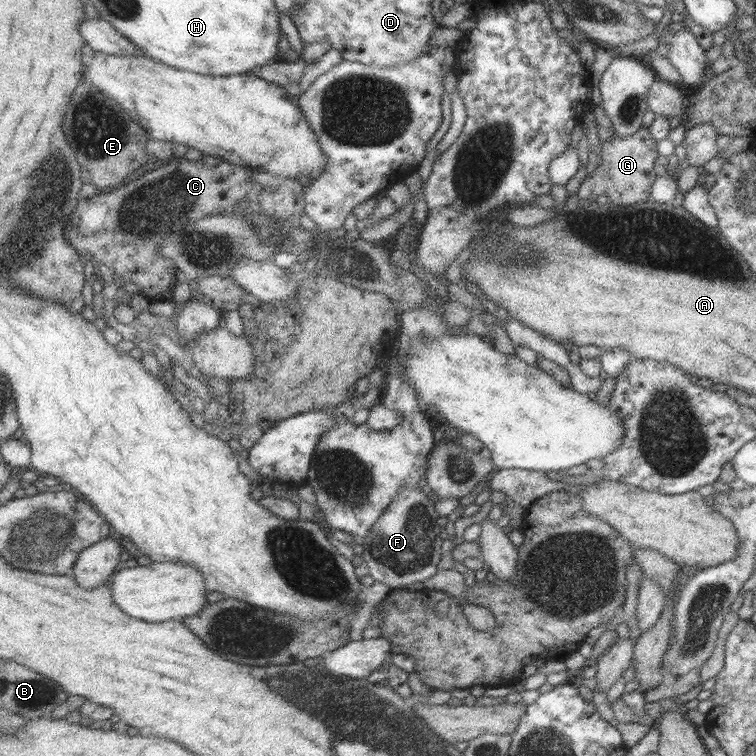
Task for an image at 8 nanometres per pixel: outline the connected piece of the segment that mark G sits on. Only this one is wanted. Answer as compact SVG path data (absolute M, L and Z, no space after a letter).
M642 127L638 133L627 138L606 141L601 150L599 166L584 179L577 196L580 199L596 200L598 196L605 194L616 206L632 206L648 201L652 183L657 177L654 167L659 155L656 140L650 135L648 128Z

